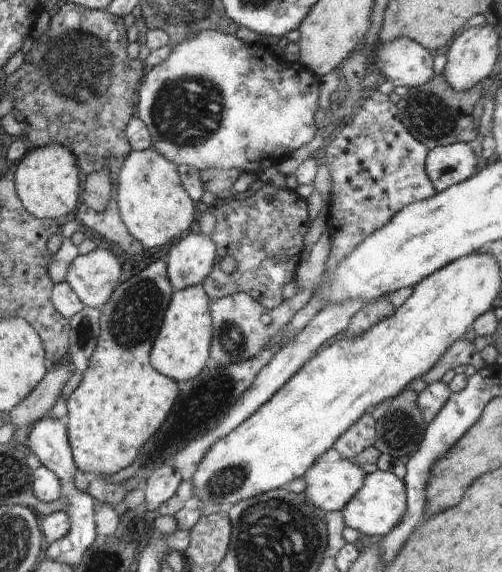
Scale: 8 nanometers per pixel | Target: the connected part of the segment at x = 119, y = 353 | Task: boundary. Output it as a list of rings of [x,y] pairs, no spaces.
[[[158,259],[156,263],[150,263],[148,267],[144,267],[143,269],[144,271],[140,271],[140,273],[136,273],[136,275],[132,275],[129,279],[123,281],[119,287],[115,289],[115,292],[112,293],[111,300],[101,308],[102,313],[99,317],[100,335],[98,343],[90,356],[88,367],[83,373],[80,385],[78,385],[78,387],[72,391],[72,393],[70,393],[65,400],[68,414],[67,436],[68,441],[71,444],[71,452],[73,453],[77,469],[87,473],[90,477],[115,477],[130,471],[135,464],[140,447],[142,447],[142,445],[144,445],[148,439],[150,439],[154,433],[160,429],[164,421],[166,421],[169,413],[172,411],[174,403],[176,403],[176,399],[178,399],[178,393],[180,393],[180,391],[178,391],[179,382],[158,373],[150,363],[150,351],[152,349],[152,345],[154,345],[154,341],[156,341],[156,337],[158,337],[166,310],[168,309],[168,304],[170,303],[171,295],[174,292],[168,279],[167,262],[163,259]]]

